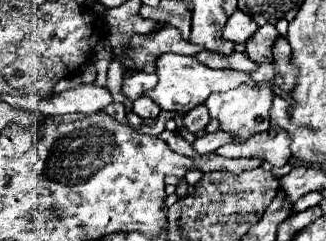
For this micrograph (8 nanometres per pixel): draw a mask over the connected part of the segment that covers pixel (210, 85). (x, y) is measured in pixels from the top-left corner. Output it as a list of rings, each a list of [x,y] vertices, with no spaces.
[[[166,53],[158,59],[158,85],[154,91],[146,91],[146,95],[158,103],[158,107],[162,107],[164,111],[182,111],[182,113],[188,113],[190,109],[202,105],[210,93],[216,93],[216,91],[228,91],[228,89],[234,89],[242,83],[250,85],[250,87],[270,87],[274,95],[278,97],[284,97],[284,99],[290,99],[288,93],[284,93],[282,89],[278,89],[274,83],[254,83],[252,77],[244,71],[232,71],[232,69],[210,69],[206,65],[202,65],[196,57],[184,57],[184,55],[174,55],[174,53]]]

